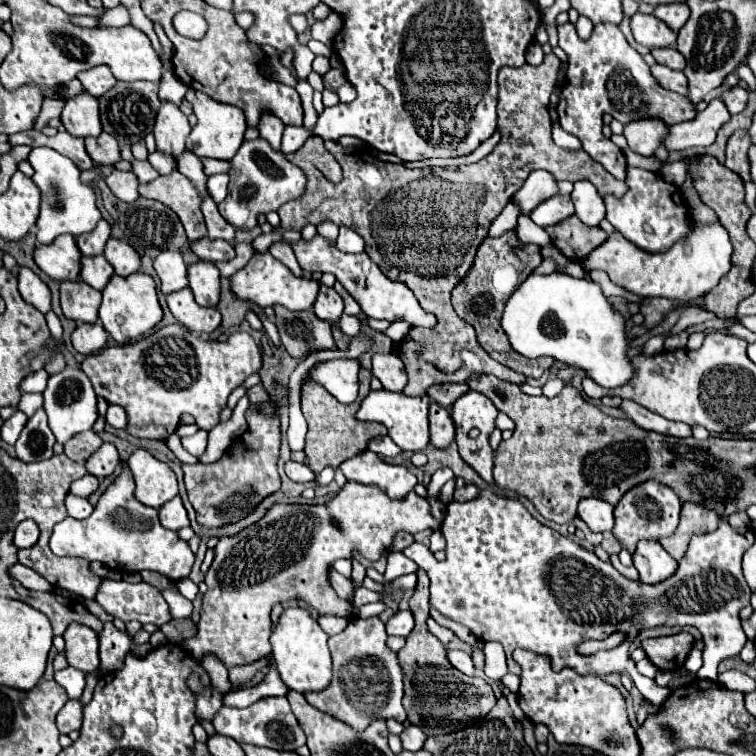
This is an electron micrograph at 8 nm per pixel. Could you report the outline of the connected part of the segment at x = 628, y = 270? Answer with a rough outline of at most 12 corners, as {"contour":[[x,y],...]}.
{"contour":[[721,223],[665,253],[613,231],[581,267],[639,297],[691,303],[731,267]]}

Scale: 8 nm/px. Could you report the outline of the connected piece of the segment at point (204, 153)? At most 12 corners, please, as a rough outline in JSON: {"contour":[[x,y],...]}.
{"contour":[[187,91],[197,125],[187,149],[231,159],[245,129],[239,107]]}

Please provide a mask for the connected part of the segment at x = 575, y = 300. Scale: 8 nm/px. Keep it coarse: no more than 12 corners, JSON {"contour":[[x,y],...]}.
{"contour":[[531,273],[501,327],[517,353],[633,375],[625,319],[601,287]]}

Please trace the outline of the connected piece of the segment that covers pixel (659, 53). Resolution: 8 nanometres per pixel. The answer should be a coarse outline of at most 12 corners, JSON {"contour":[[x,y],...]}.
{"contour":[[673,47],[653,49],[659,65],[685,69],[685,57]]}

